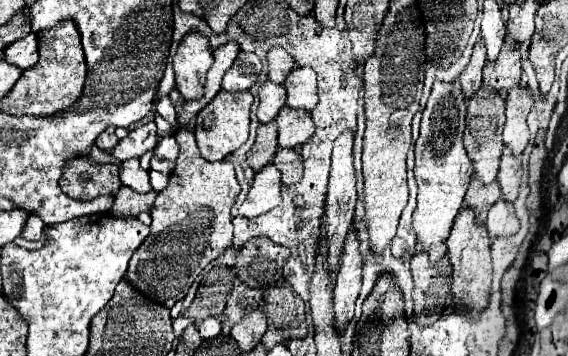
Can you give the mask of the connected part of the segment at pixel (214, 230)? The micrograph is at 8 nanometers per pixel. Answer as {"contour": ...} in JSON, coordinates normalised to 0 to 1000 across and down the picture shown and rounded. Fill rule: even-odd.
{"contour":[[[327,357],[310,368],[317,435],[299,486],[299,514],[268,576],[264,660],[236,705],[222,784],[261,840],[303,862],[324,840],[349,767],[408,688],[405,587],[423,542],[423,514],[405,452],[363,452],[349,430],[342,374]]]}

